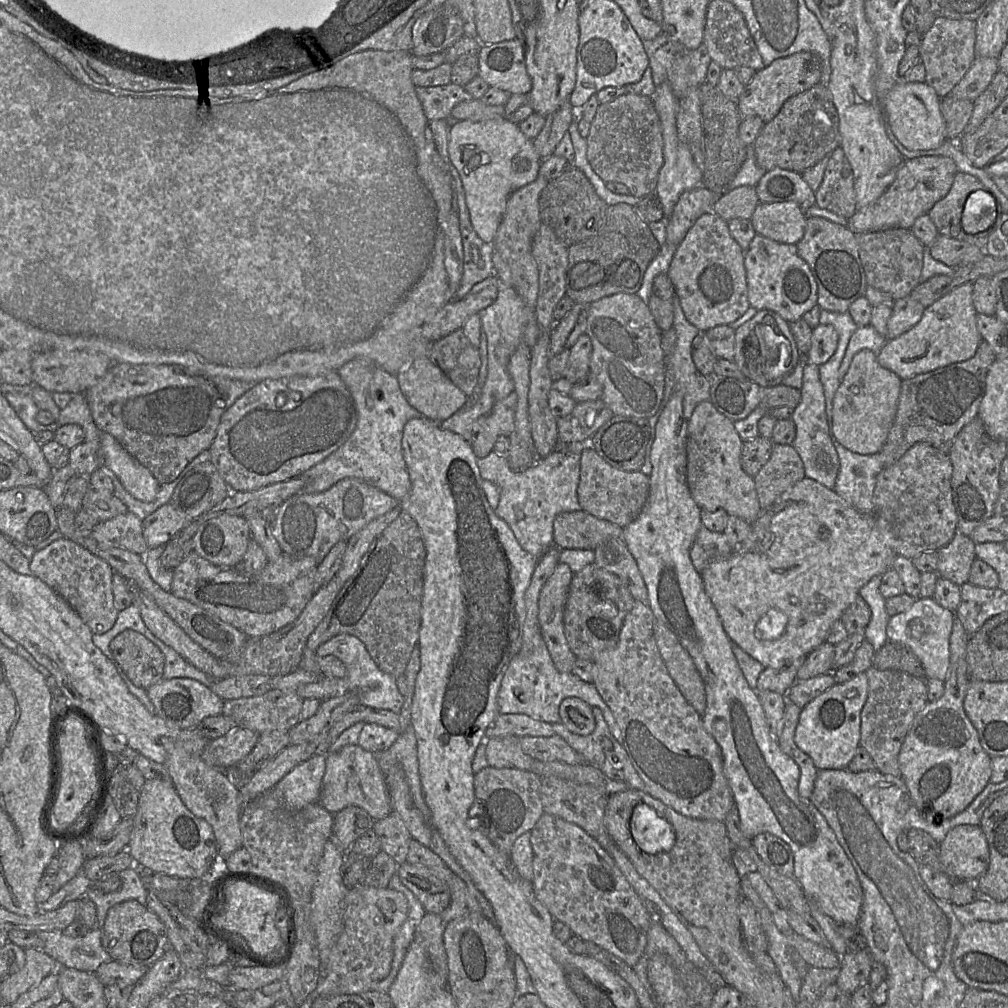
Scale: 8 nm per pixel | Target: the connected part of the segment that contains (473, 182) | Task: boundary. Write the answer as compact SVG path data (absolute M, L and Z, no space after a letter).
M505 118L479 122L463 120L450 127L448 157L462 182L466 205L475 232L483 242L493 243L509 195L513 191L533 182L539 176L541 158L534 147L533 140L523 134L518 124L512 123Z

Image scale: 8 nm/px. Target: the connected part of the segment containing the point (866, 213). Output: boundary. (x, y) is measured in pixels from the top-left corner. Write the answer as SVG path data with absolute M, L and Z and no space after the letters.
M919 156L906 159L894 181L872 204L856 210L848 219L847 227L855 234L888 228L911 229L915 220L928 213L932 206L945 197L958 172L954 160L946 156Z

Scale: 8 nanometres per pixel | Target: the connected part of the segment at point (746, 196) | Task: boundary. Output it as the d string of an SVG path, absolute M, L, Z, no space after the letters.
M742 185L716 198L711 211L727 222L735 218L751 220L759 203L755 186Z

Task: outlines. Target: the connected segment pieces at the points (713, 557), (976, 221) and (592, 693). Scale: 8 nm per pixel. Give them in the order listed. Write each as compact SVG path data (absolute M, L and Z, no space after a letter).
M702 524L690 549L690 558L698 573L711 562L726 559L731 554L732 550L723 532L712 532Z
M985 189L970 193L962 211L961 223L965 232L975 234L997 223L999 205L994 195Z
M525 623L522 646L511 660L501 681L497 697L500 714L525 714L547 723L561 722L559 707L568 697L580 698L601 711L602 706L608 706L593 683L585 682L571 673L558 671L541 635L539 624L529 628L529 624Z

